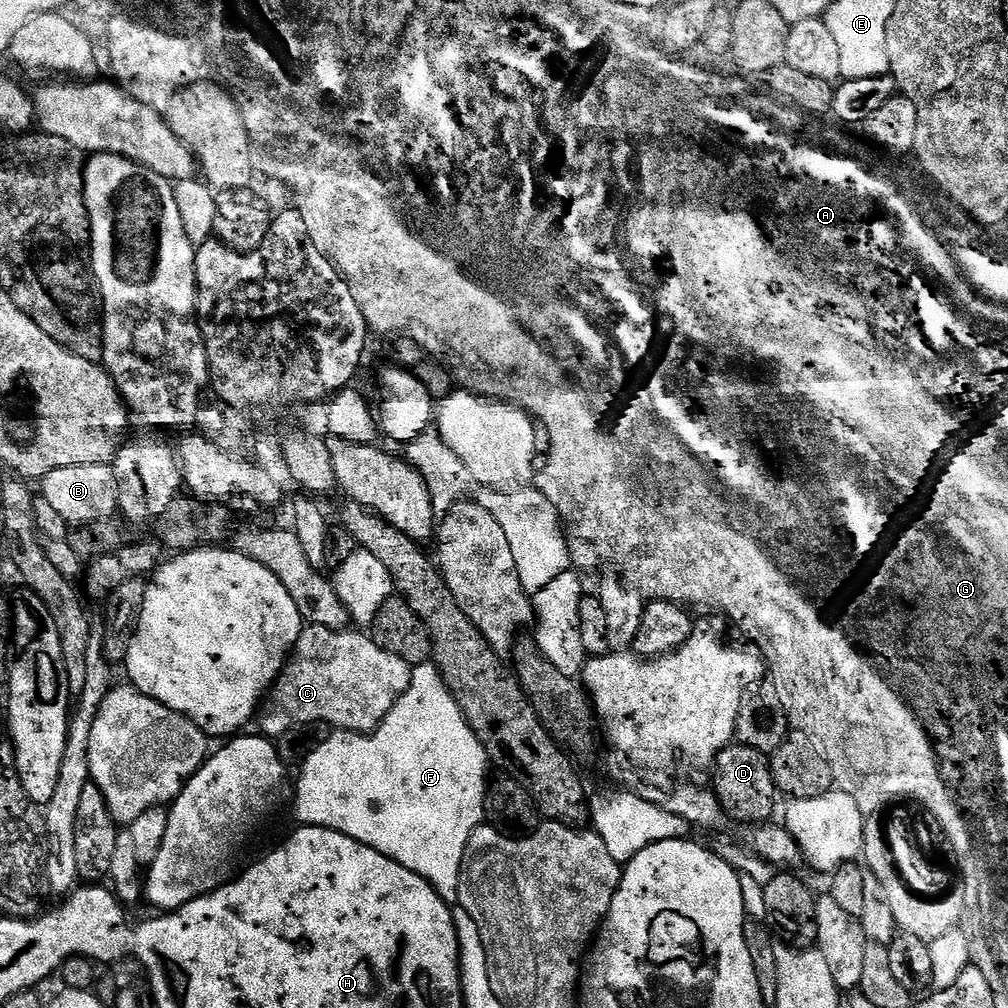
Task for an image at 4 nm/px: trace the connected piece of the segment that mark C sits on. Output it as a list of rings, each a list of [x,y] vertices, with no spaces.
[[[309,624],[301,632],[294,649],[294,655],[280,671],[280,677],[272,685],[262,704],[262,715],[259,717],[259,731],[269,738],[285,736],[292,728],[301,724],[326,722],[333,729],[346,732],[371,734],[384,721],[386,714],[396,705],[396,699],[412,685],[413,665],[406,663],[398,654],[382,650],[371,635],[345,630],[335,632],[326,630],[326,626]]]

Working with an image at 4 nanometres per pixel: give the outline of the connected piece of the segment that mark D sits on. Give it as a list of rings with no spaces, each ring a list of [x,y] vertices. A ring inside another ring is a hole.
[[[733,742],[716,756],[715,772],[714,791],[729,821],[737,820],[740,824],[748,824],[747,826],[759,826],[775,817],[772,815],[776,812],[778,793],[771,761],[767,755],[752,747]]]

